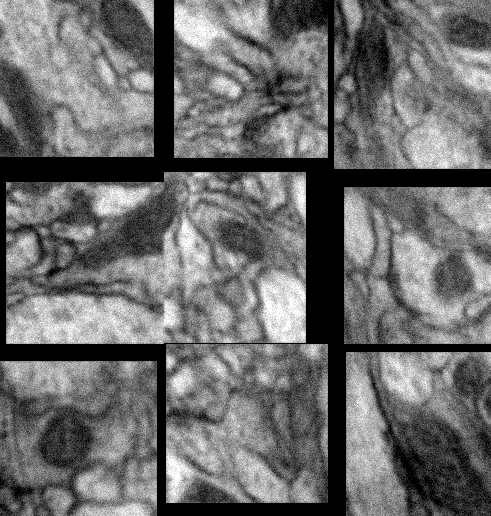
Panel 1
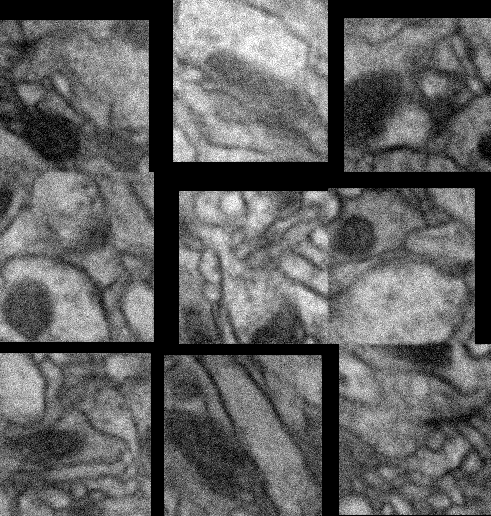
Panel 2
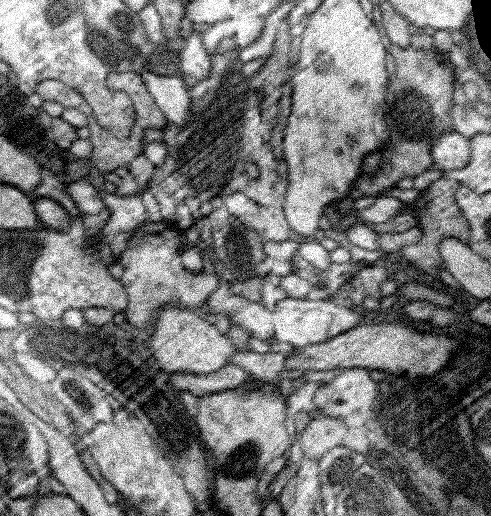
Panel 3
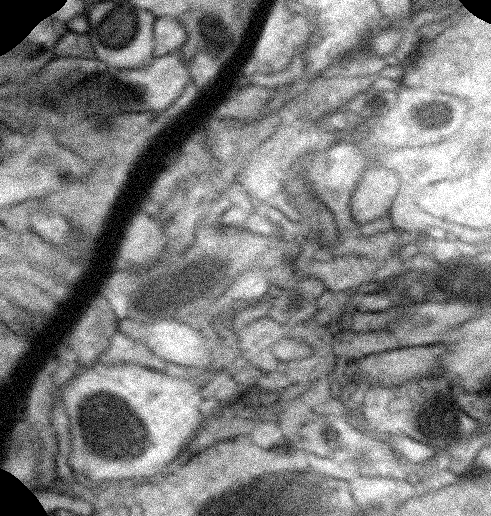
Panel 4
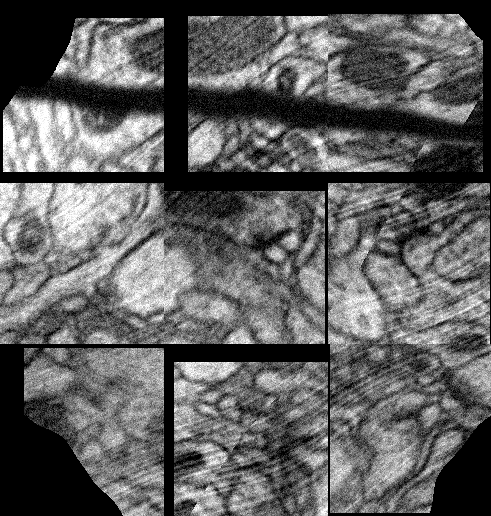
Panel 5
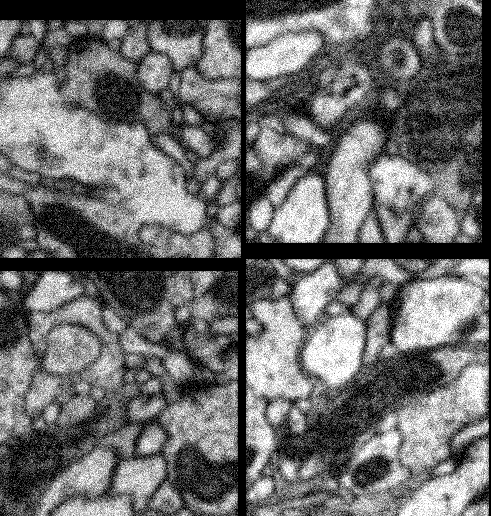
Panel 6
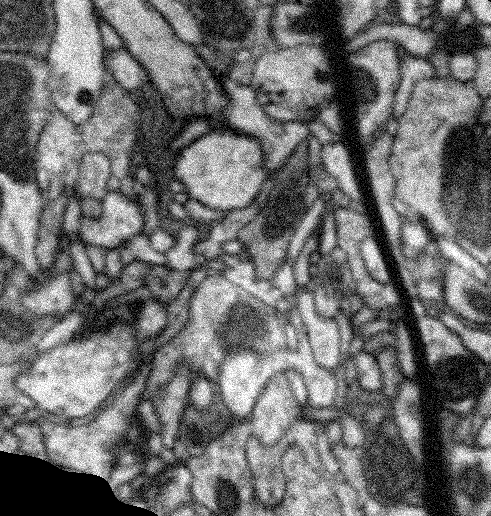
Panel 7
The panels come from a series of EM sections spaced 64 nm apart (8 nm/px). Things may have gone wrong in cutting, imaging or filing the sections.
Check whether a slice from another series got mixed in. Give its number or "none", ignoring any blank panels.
none

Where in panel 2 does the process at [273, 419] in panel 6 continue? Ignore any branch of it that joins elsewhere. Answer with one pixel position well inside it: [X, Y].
[213, 295]

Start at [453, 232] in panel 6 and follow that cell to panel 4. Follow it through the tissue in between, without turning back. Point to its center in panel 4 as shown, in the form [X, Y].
[39, 399]

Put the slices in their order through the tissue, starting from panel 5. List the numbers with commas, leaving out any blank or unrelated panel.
5, 4, 7, 2, 1, 3, 6

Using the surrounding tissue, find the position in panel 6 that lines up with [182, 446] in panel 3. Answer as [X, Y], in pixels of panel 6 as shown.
[419, 372]

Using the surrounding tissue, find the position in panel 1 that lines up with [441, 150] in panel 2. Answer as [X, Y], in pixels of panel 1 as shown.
[88, 186]

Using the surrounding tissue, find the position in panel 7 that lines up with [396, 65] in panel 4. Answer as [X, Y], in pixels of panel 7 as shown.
[161, 464]

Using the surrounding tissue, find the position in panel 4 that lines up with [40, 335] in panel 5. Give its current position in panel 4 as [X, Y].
[33, 241]

